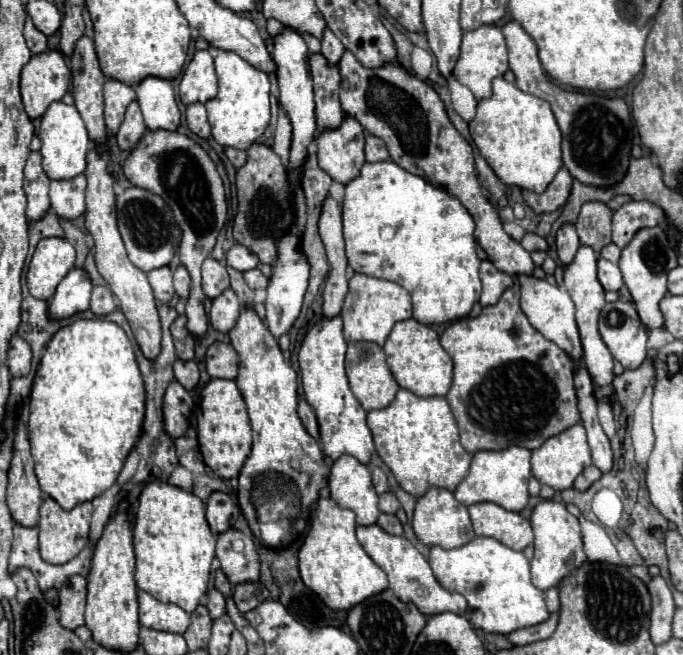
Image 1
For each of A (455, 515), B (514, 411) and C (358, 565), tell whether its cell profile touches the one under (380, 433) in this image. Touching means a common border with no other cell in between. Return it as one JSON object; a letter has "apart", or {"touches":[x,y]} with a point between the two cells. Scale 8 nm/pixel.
{"A":{"touches":[437,487]},"B":{"touches":[457,427]},"C":"apart"}

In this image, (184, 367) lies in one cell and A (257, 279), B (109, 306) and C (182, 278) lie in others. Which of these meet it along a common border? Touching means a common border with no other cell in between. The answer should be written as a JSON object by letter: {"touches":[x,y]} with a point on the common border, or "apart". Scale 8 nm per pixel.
{"A":"apart","B":"apart","C":"apart"}

